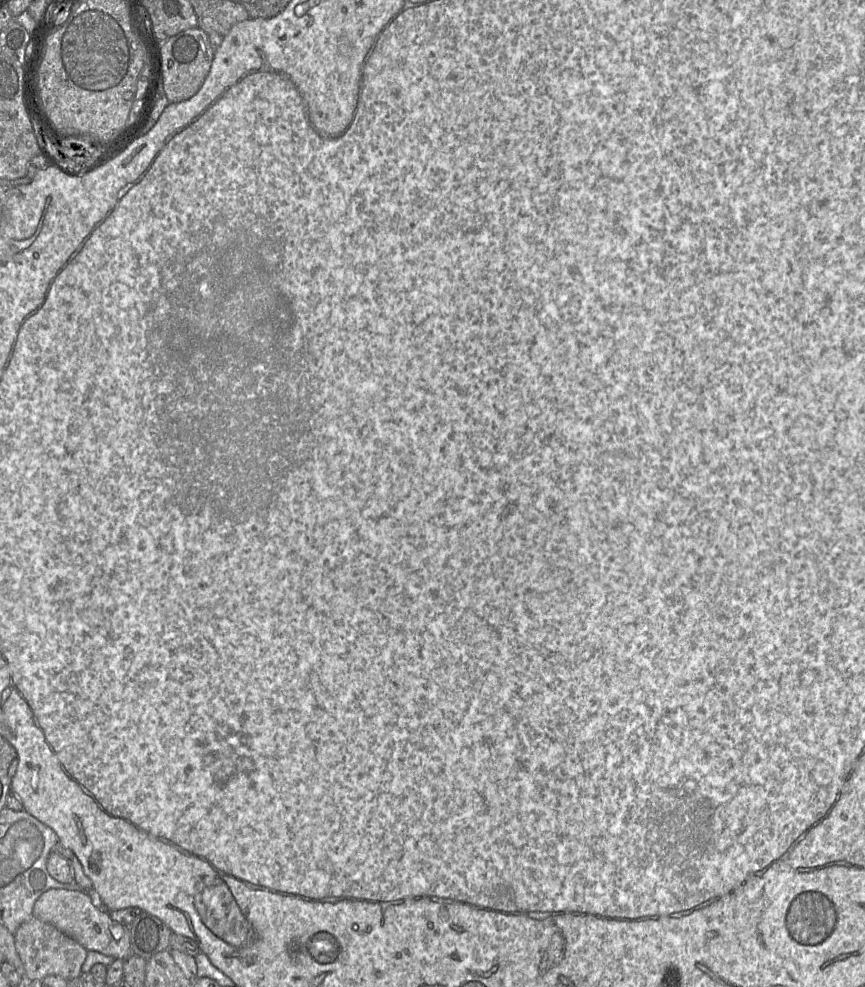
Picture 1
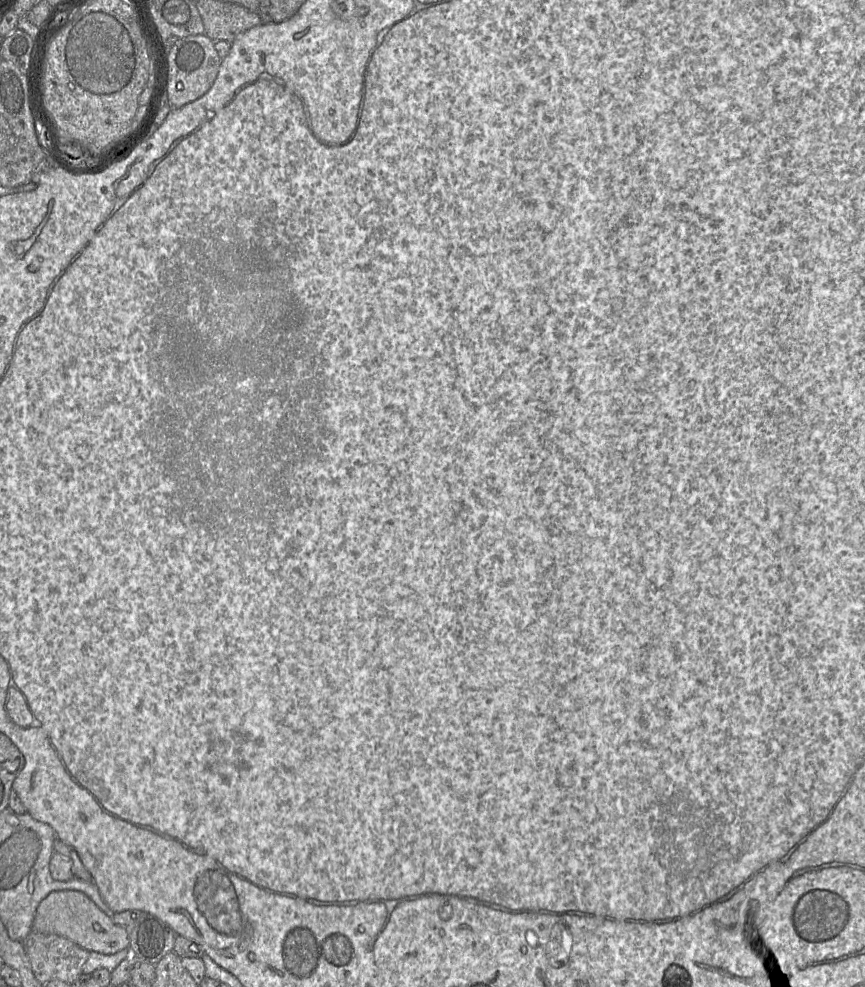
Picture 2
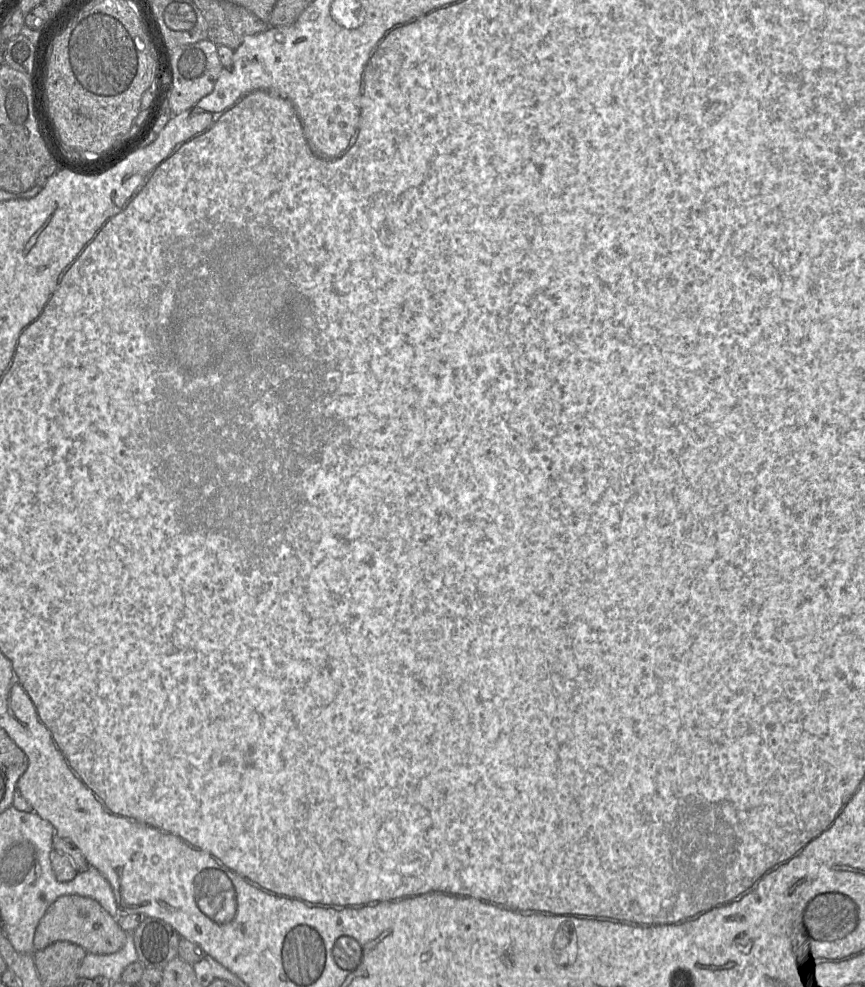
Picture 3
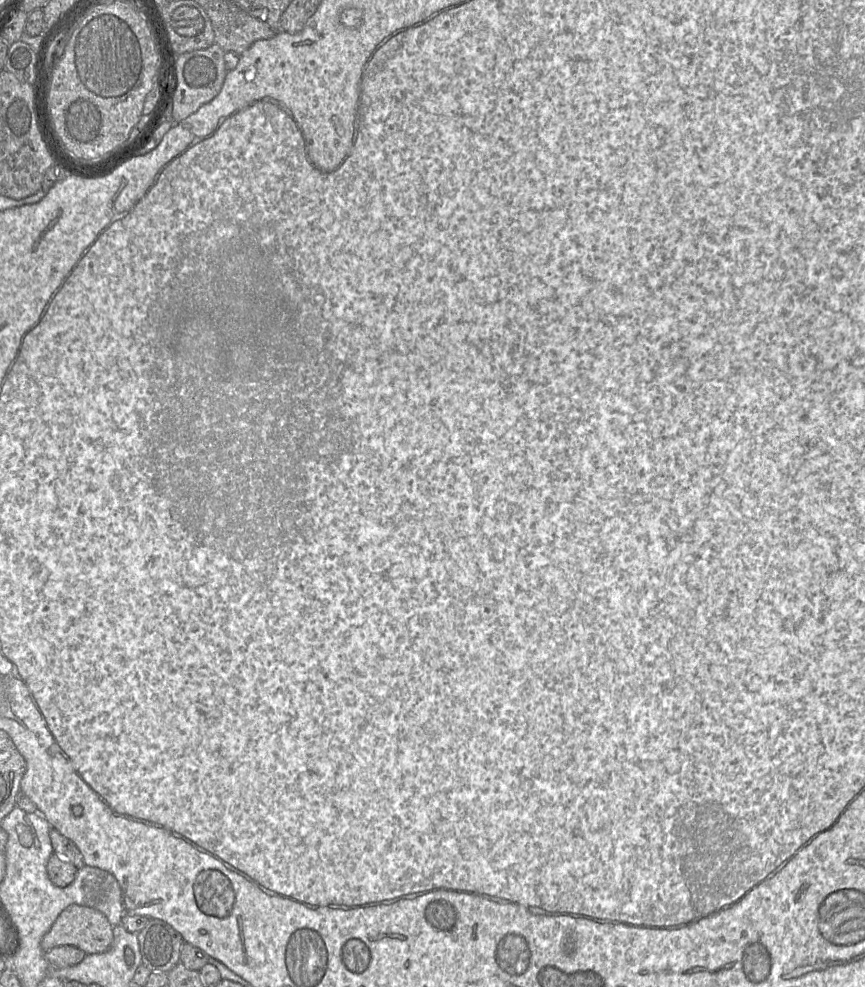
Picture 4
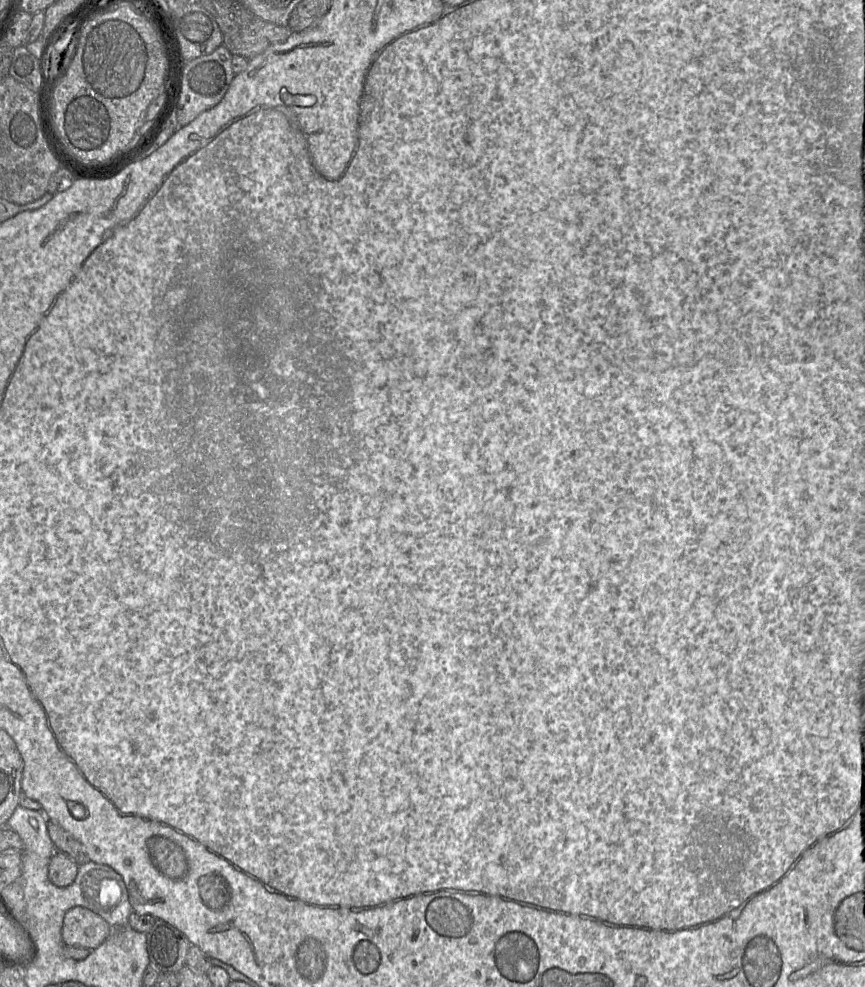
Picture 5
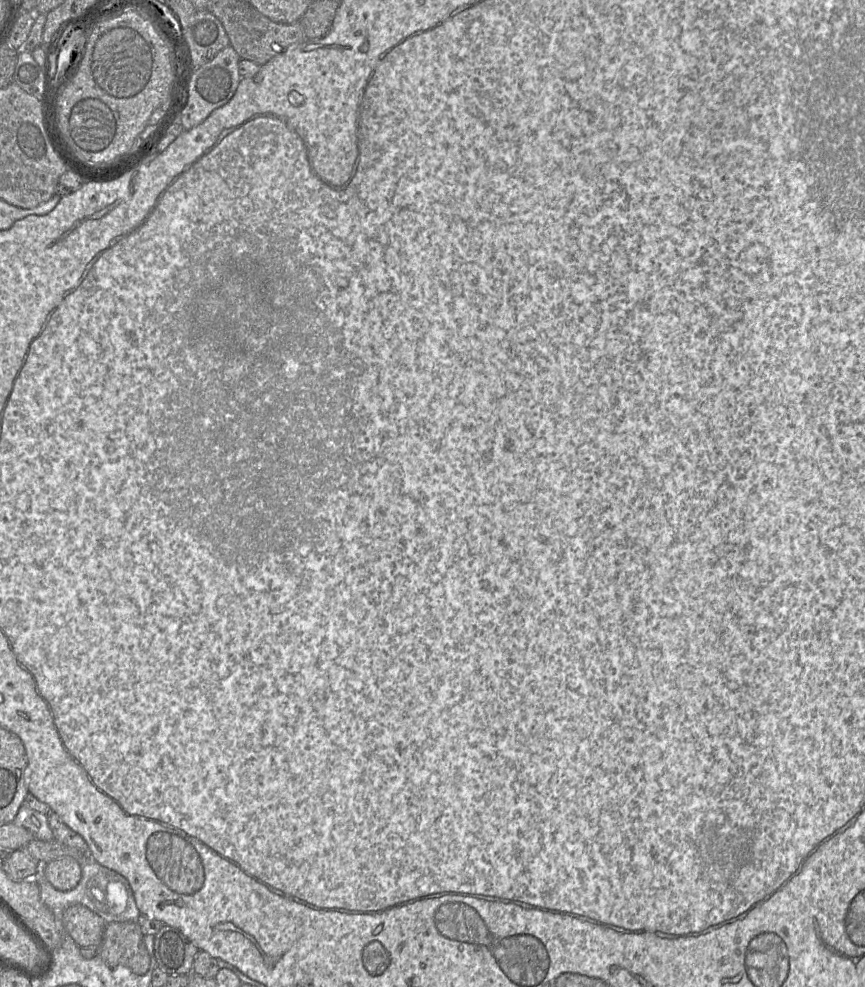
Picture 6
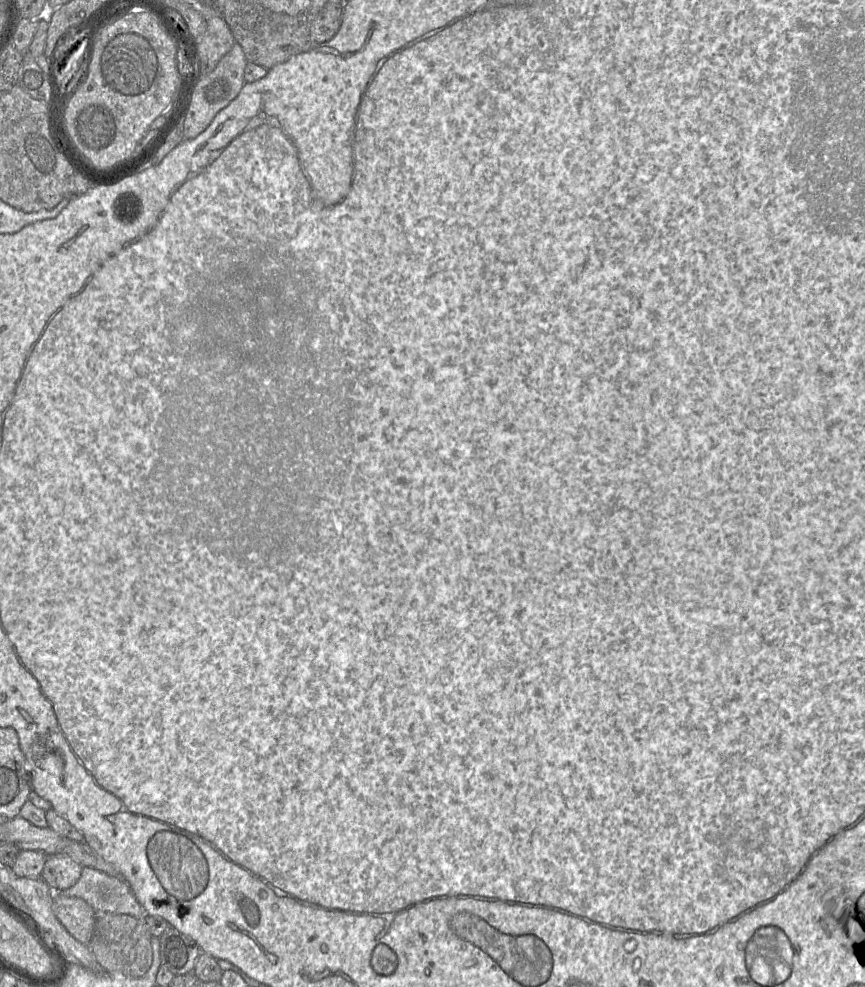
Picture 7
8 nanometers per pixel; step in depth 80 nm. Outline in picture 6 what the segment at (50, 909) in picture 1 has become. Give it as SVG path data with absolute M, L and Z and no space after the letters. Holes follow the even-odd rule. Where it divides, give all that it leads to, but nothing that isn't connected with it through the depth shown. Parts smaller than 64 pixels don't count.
M74 904L64 911L63 926L79 948L98 948L106 922L82 904Z

